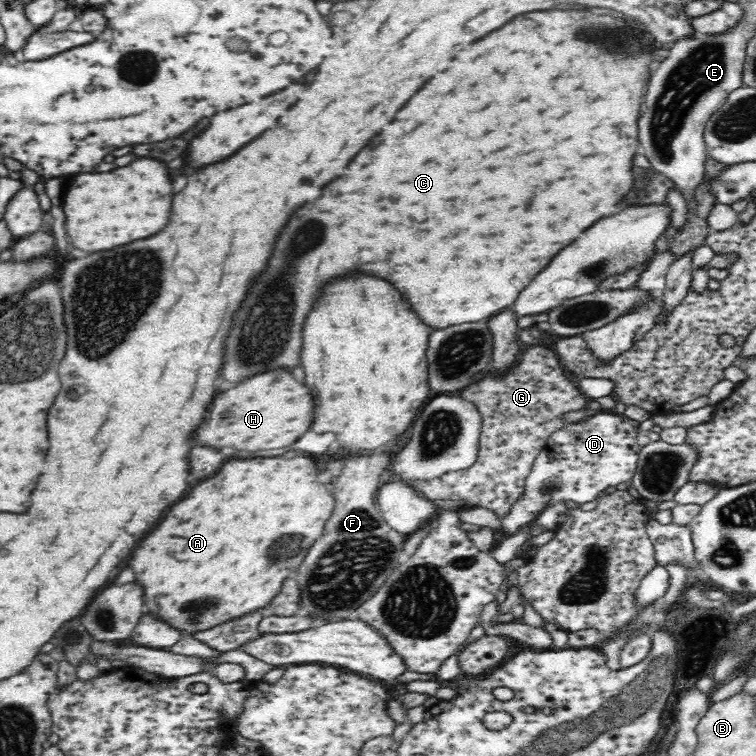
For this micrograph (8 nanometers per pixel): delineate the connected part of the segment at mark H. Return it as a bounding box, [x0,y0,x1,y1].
[196,368,316,452]

